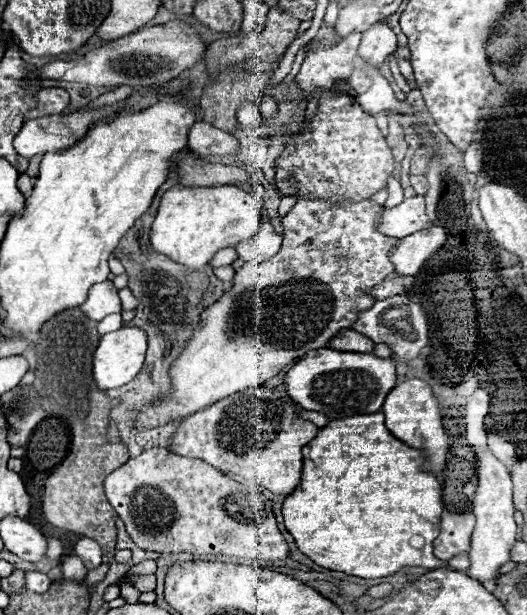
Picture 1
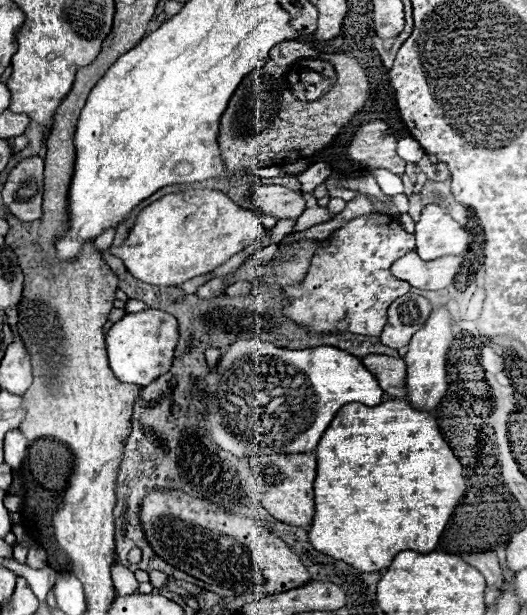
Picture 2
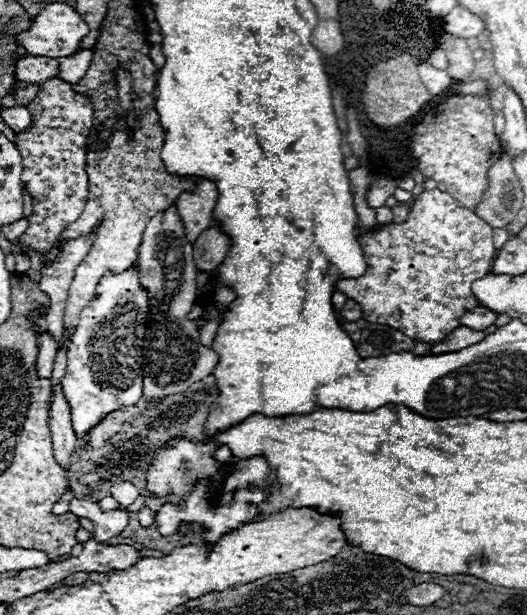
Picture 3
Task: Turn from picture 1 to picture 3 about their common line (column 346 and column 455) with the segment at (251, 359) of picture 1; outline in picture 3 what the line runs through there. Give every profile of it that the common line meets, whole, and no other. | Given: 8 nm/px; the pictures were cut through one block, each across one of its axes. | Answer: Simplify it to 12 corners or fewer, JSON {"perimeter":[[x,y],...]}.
{"perimeter":[[438,188],[360,236],[338,280],[368,322],[428,344],[478,306],[492,226]]}

